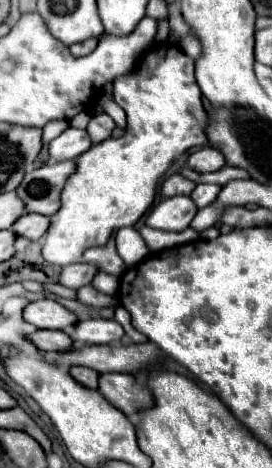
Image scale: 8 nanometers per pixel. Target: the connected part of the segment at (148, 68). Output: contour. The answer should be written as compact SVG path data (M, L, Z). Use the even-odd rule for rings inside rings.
M155 43L137 63L135 73L117 77L113 81L113 99L127 113L127 127L123 137L93 145L77 159L77 173L69 177L61 193L61 209L51 217L51 227L43 241L43 257L51 265L71 265L71 263L91 263L101 271L119 277L127 267L115 251L113 239L117 229L135 225L139 217L151 207L157 185L167 169L173 165L175 157L193 147L207 143L205 125L207 113L203 109L203 95L195 81L195 65L189 55L171 43Z

